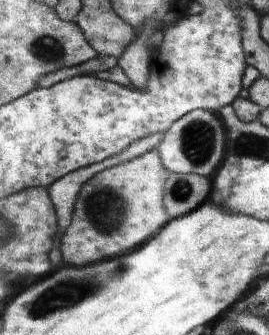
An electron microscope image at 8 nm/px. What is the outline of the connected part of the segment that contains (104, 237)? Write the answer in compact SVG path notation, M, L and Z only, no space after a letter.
M156 148L140 157L126 161L126 163L120 163L112 169L105 169L92 181L88 181L78 198L72 225L60 241L64 261L70 266L86 267L133 252L154 239L173 220L165 205L170 175L169 169L163 162L161 151Z

